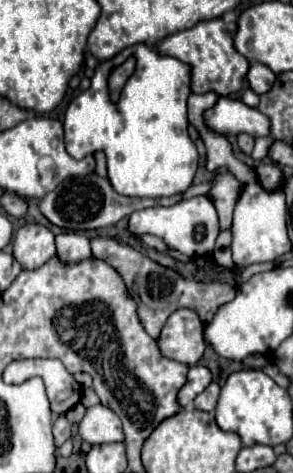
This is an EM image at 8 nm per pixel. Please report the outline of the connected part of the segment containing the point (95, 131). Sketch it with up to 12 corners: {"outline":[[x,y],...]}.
{"outline":[[135,44],[117,104],[99,62],[65,148],[123,196],[185,192],[191,66]]}

